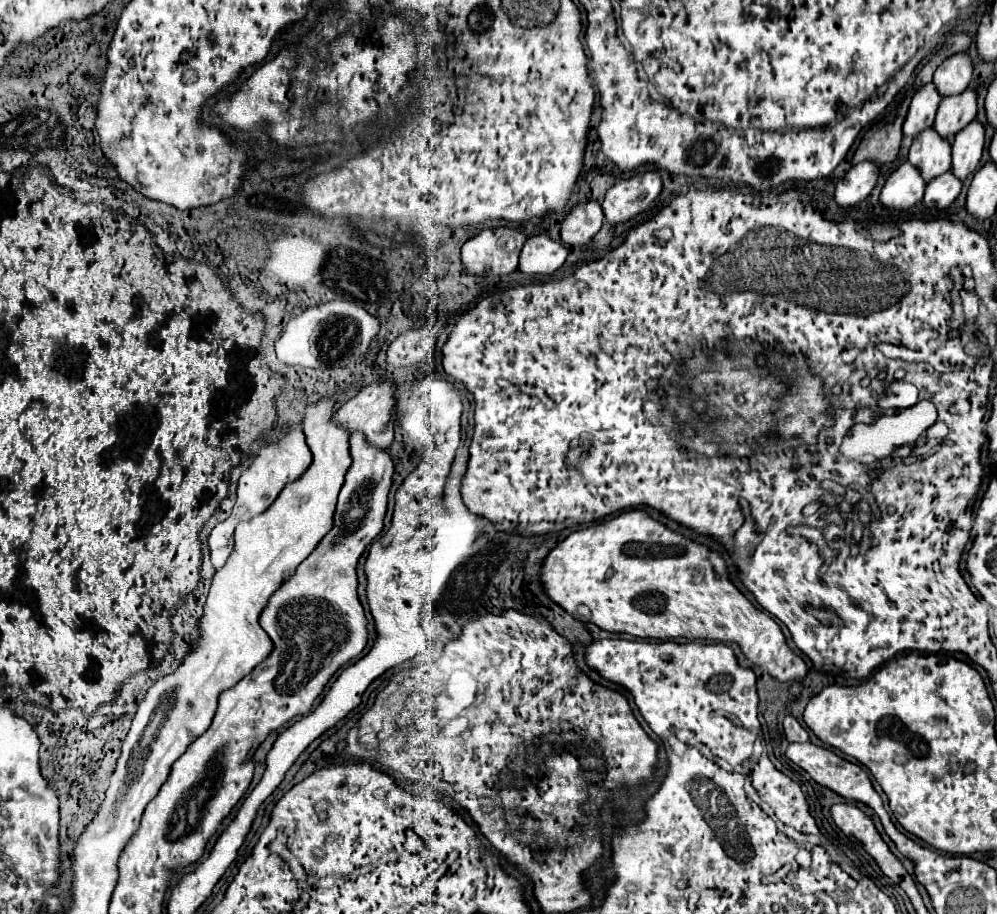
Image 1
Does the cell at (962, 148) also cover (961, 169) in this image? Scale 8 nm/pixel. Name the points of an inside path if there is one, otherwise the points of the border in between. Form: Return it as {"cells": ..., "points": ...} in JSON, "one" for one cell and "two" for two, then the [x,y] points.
{"cells":"one","points":[[959,162]]}

